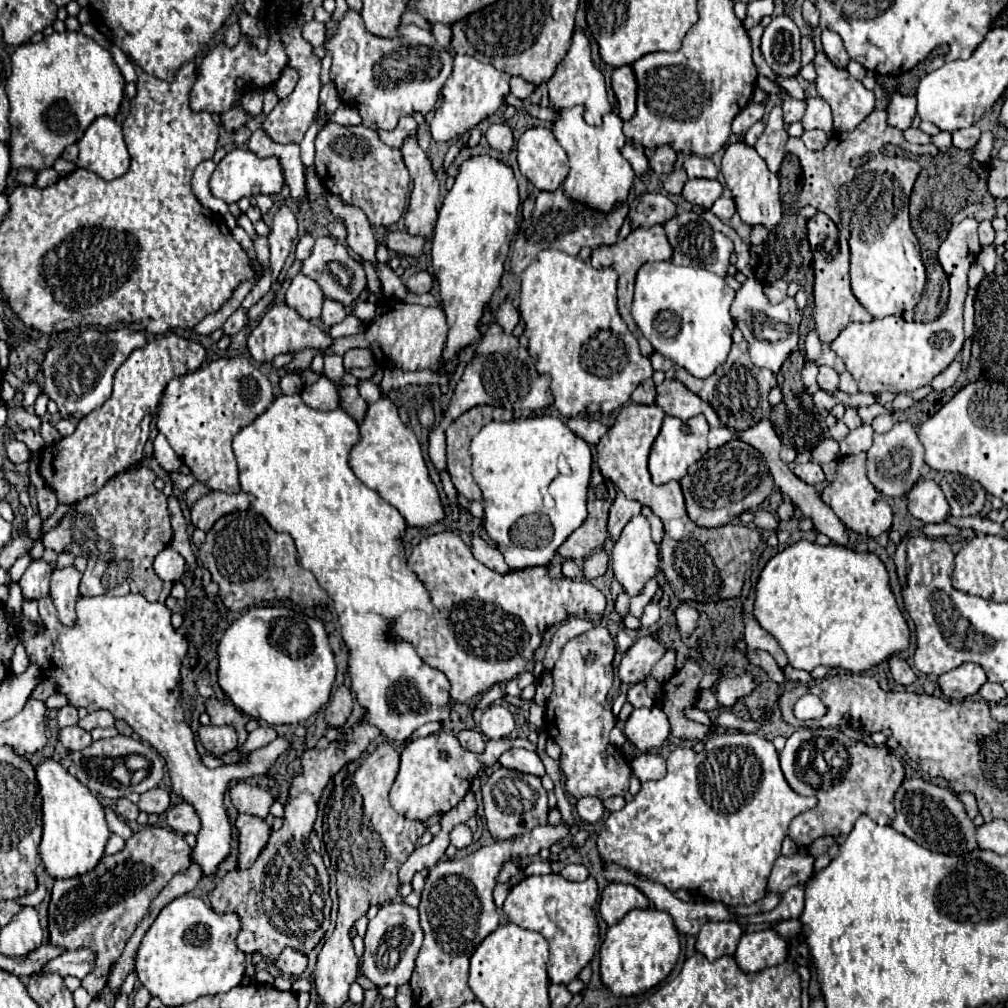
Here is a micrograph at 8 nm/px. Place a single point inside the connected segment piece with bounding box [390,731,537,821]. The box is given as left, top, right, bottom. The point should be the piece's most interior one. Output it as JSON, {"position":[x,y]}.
{"position":[435,773]}

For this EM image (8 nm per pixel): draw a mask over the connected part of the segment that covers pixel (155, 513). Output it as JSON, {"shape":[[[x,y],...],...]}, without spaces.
{"shape":[[[136,469],[136,473],[124,473],[124,477],[112,477],[100,491],[94,495],[78,501],[72,505],[72,509],[64,515],[64,521],[52,531],[48,531],[42,537],[42,545],[46,549],[54,549],[56,553],[68,551],[74,557],[84,555],[88,559],[88,567],[80,581],[80,595],[82,597],[94,597],[94,595],[128,595],[128,593],[140,593],[148,601],[166,601],[170,595],[172,585],[164,583],[152,569],[152,561],[158,551],[168,547],[172,539],[172,527],[170,527],[170,515],[166,509],[166,497],[162,491],[154,487],[156,475],[152,469]]]}

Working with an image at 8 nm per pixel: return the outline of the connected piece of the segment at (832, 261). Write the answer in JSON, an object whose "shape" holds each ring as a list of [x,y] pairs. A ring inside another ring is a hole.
{"shape":[[[816,213],[808,219],[808,241],[814,255],[814,321],[820,341],[830,345],[838,333],[850,325],[850,321],[872,321],[872,315],[858,303],[854,293],[850,291],[850,275],[848,275],[848,253],[840,253],[838,245],[838,229],[834,221],[826,213]]]}

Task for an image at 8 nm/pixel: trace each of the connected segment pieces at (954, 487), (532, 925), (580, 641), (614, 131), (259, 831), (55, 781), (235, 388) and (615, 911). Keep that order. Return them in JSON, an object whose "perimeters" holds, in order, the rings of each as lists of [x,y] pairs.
{"perimeters":[[[[946,473],[940,479],[940,489],[944,491],[952,517],[978,515],[986,501],[986,491],[978,481],[972,481],[960,473]]],[[[556,873],[532,875],[510,889],[504,901],[504,915],[510,923],[522,929],[542,933],[542,937],[550,943],[550,983],[568,985],[592,961],[596,943],[600,939],[600,929],[594,913],[596,899],[598,883],[594,877],[588,877],[586,881],[568,881]]],[[[592,627],[590,631],[570,639],[556,667],[552,671],[554,689],[548,697],[544,723],[550,737],[560,745],[560,765],[566,777],[566,789],[574,797],[602,797],[624,795],[630,785],[632,769],[616,747],[610,747],[608,733],[616,725],[616,717],[604,709],[606,695],[614,681],[614,641],[606,627]]],[[[580,107],[564,111],[560,109],[558,113],[560,119],[554,123],[552,131],[570,159],[570,173],[562,185],[566,197],[584,203],[588,209],[596,209],[604,215],[612,213],[618,203],[624,203],[628,199],[634,181],[634,169],[620,153],[622,145],[626,143],[626,137],[622,133],[622,119],[616,113],[606,113],[604,123],[600,127],[594,127],[584,121],[584,109]]],[[[238,815],[234,825],[238,829],[238,869],[248,869],[260,855],[260,849],[264,849],[270,837],[270,825],[252,815]]],[[[54,759],[38,765],[36,779],[42,793],[42,827],[44,827],[38,853],[46,873],[52,879],[72,879],[92,871],[102,861],[104,847],[110,839],[110,829],[102,803],[88,787],[80,785],[80,781],[68,775],[68,771]]],[[[222,357],[208,363],[208,367],[200,367],[194,373],[168,383],[158,413],[158,431],[168,437],[170,447],[200,483],[224,493],[240,493],[232,441],[236,433],[262,415],[272,401],[272,385],[260,369],[256,369],[246,357]]],[[[610,883],[600,897],[600,915],[608,925],[616,925],[632,909],[648,909],[650,901],[634,885]]]]}

